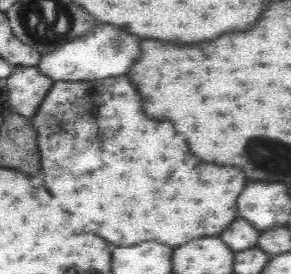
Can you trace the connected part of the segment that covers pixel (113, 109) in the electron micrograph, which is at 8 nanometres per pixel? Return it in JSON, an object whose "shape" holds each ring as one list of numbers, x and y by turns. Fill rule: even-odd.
{"shape":[[125,76,52,82,43,102,28,119,36,133,43,182,49,194,57,198,63,208,73,208,77,216,83,214,85,218,99,222,101,228,95,234,109,244,133,246,135,242,153,240,175,248,193,238,219,234,237,216,235,202,245,186,243,172,235,166,199,162,187,148,185,138,177,134,171,124,159,124,143,114,141,100],[91,160,101,160,103,164,91,168]]}

